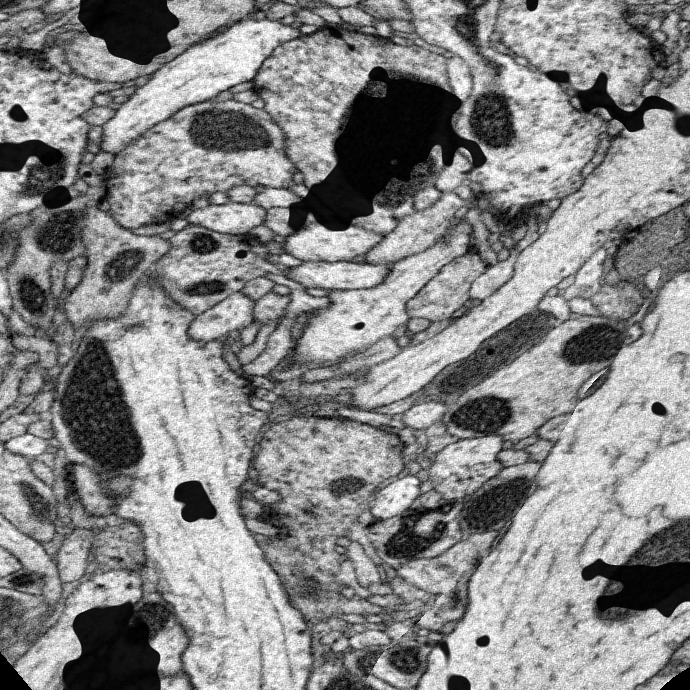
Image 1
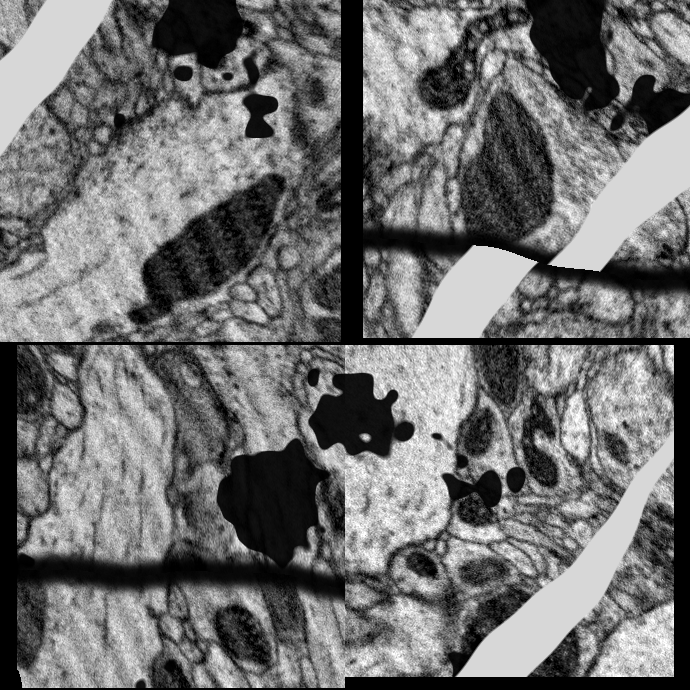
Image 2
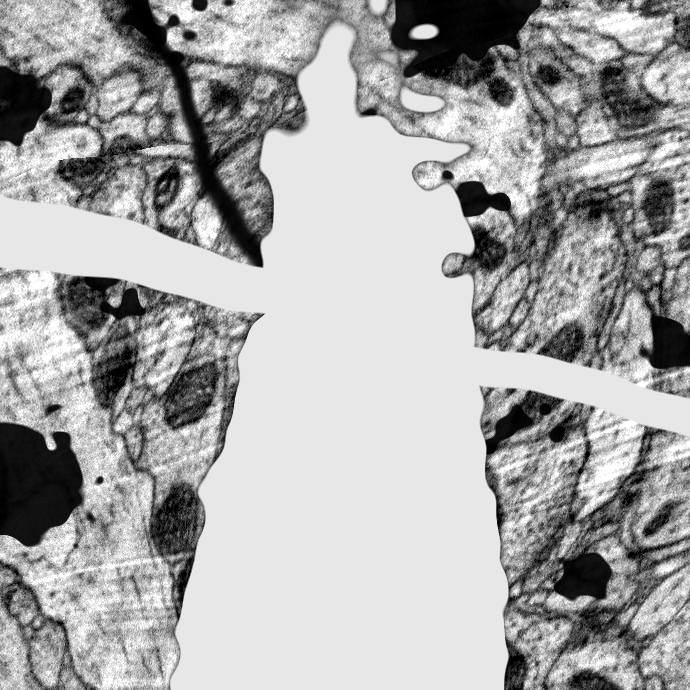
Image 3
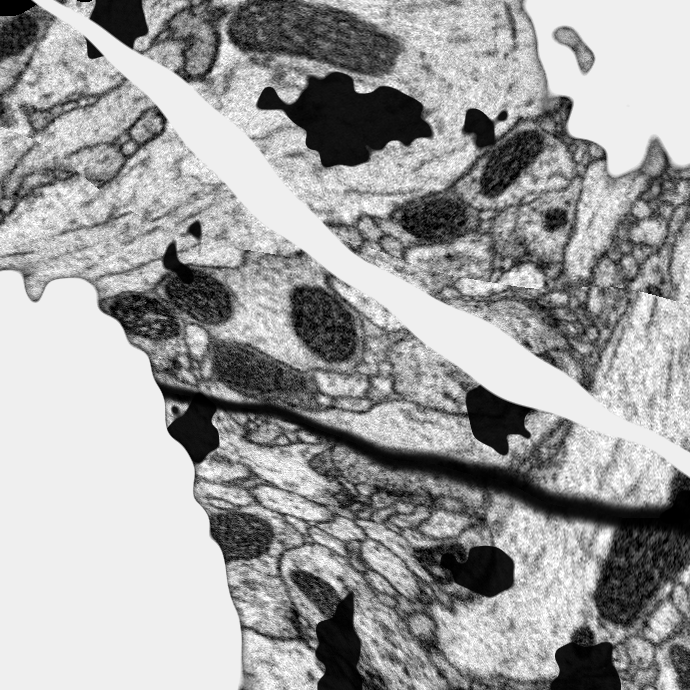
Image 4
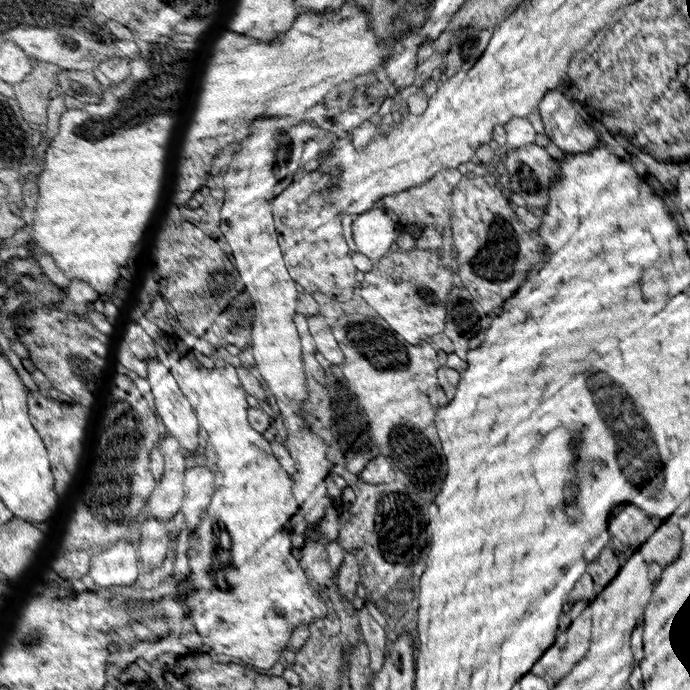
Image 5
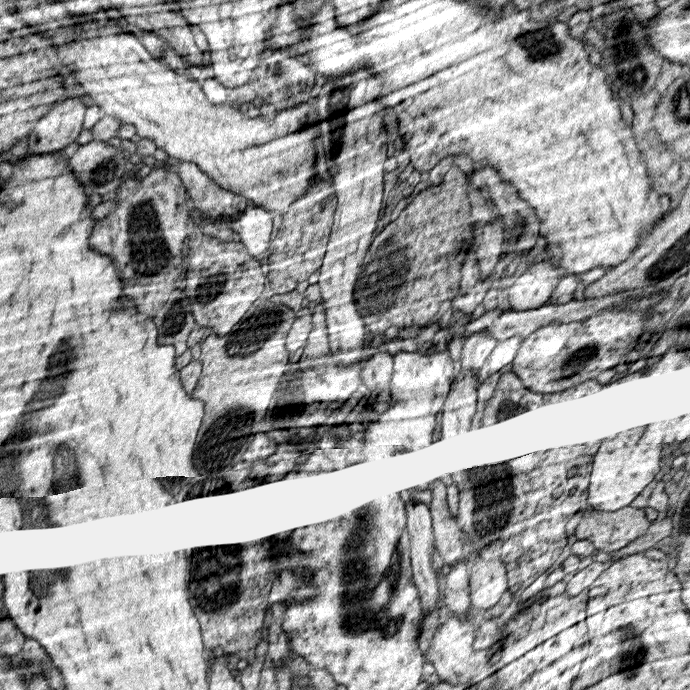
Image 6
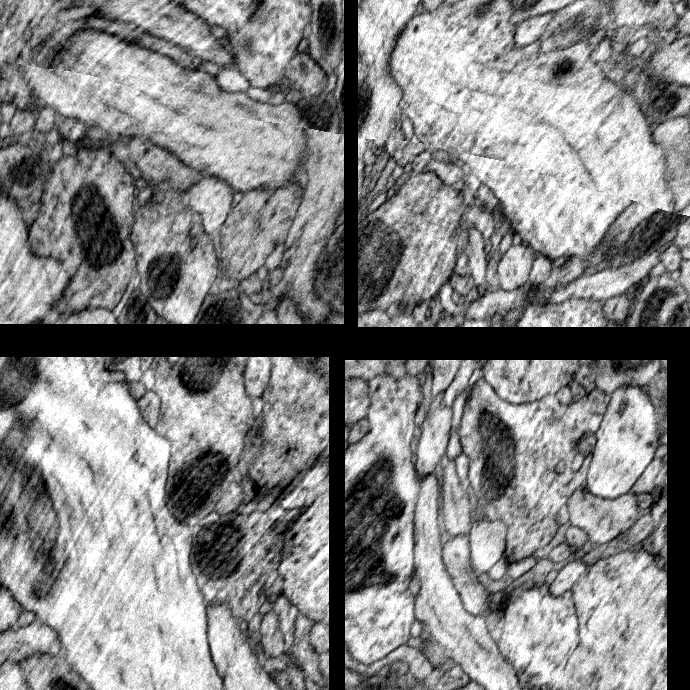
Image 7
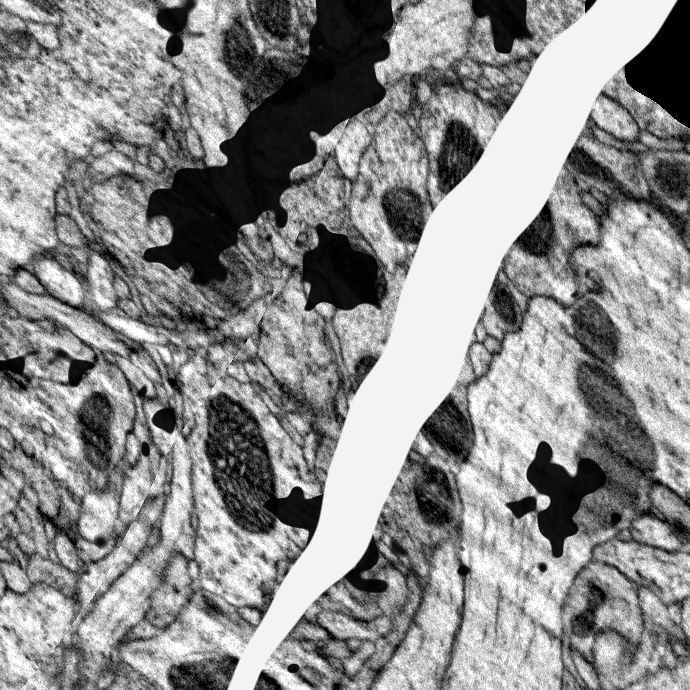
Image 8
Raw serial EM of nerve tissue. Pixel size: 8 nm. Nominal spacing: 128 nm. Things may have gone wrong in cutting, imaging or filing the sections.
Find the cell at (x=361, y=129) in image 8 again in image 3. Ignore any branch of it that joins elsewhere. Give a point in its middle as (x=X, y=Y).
(x=206, y=216)

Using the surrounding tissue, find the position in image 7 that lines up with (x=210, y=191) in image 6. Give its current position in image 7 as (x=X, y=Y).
(x=153, y=172)

